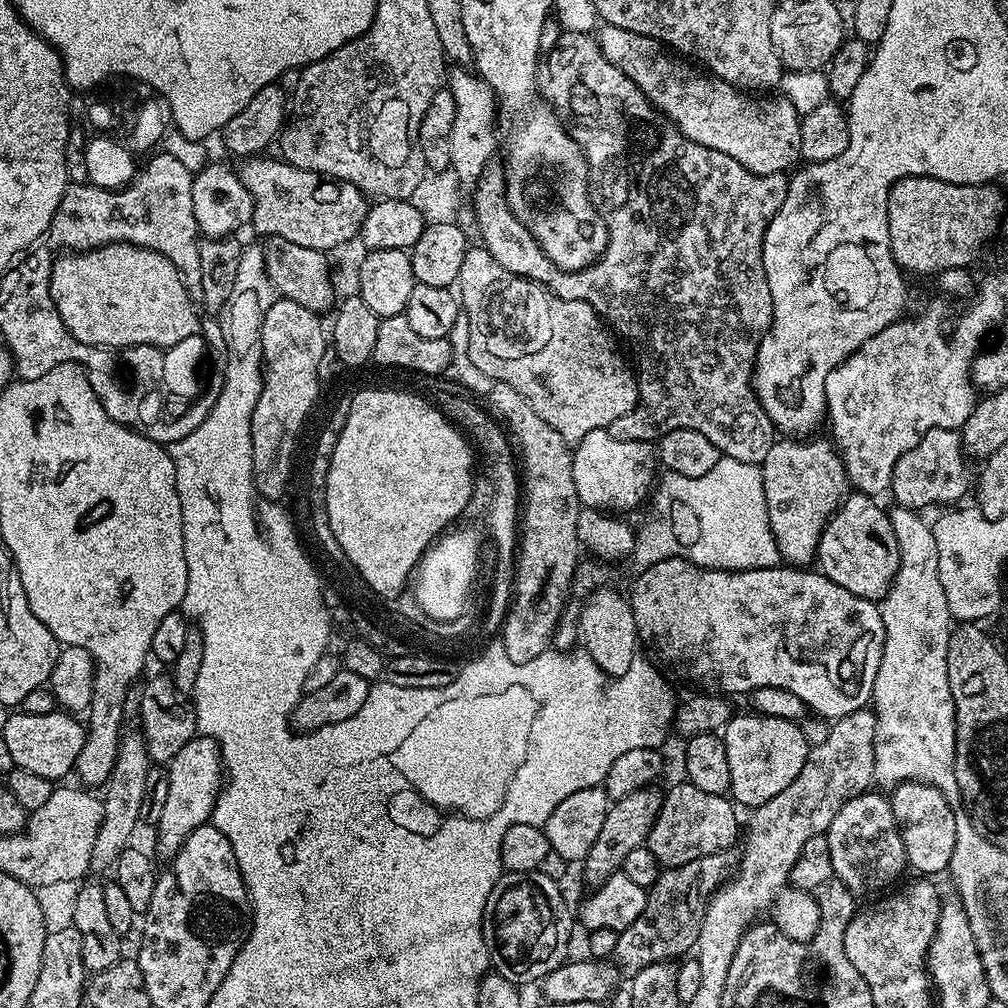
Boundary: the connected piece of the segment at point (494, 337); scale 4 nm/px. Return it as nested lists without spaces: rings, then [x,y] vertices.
[[[482,246],[469,247],[466,258],[462,258],[462,270],[458,281],[458,299],[461,309],[469,316],[470,361],[474,362],[479,370],[482,370],[488,378],[495,382],[506,382],[506,386],[514,386],[514,390],[518,390],[518,394],[522,394],[522,398],[526,398],[526,402],[530,402],[530,406],[534,406],[538,418],[550,422],[550,426],[554,426],[554,430],[558,430],[558,434],[562,434],[562,438],[569,446],[579,444],[582,438],[586,438],[586,434],[590,434],[590,430],[608,429],[614,421],[622,418],[622,414],[633,412],[636,408],[636,404],[640,401],[637,373],[628,371],[628,364],[624,361],[623,354],[620,353],[619,346],[621,347],[621,345],[618,343],[617,337],[610,331],[609,325],[586,302],[564,300],[544,284],[527,280],[524,276],[512,276],[510,270],[506,270],[506,266],[498,266],[498,262],[494,262],[494,258]]]

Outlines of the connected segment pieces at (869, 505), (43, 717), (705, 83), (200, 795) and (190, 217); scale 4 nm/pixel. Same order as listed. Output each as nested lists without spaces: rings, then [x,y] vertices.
[[[863,494],[845,496],[839,510],[828,520],[828,525],[822,530],[820,550],[818,553],[818,568],[829,576],[834,583],[842,586],[842,590],[850,590],[850,594],[861,596],[863,600],[879,602],[892,589],[894,578],[900,565],[898,538],[894,538],[894,526],[890,526],[890,518],[885,509],[880,509],[875,499]]]
[[[64,710],[48,714],[13,711],[2,729],[13,765],[22,770],[30,770],[30,774],[42,774],[42,778],[60,782],[67,772],[69,775],[75,769],[78,754],[86,747],[85,725],[76,720],[79,719],[75,715]]]
[[[604,24],[601,29],[598,39],[606,58],[614,62],[614,66],[618,66],[622,74],[646,94],[649,105],[663,112],[683,136],[690,138],[690,142],[730,154],[734,162],[742,162],[742,166],[756,176],[787,173],[788,167],[801,159],[802,116],[786,96],[760,94],[755,100],[752,97],[755,95],[735,88],[707,71],[695,72],[688,65],[691,63],[669,54],[665,45],[654,38],[622,30],[613,24]]]
[[[199,734],[193,736],[174,758],[166,765],[170,778],[170,790],[166,793],[166,806],[162,810],[162,818],[154,826],[156,832],[157,857],[171,858],[186,842],[186,838],[198,826],[209,823],[216,800],[220,797],[222,787],[222,761],[220,748],[209,736]]]
[[[166,151],[152,155],[147,157],[148,165],[137,171],[127,188],[113,190],[87,182],[69,183],[48,227],[46,241],[50,247],[68,252],[88,252],[107,244],[149,248],[165,256],[179,270],[189,296],[199,302],[202,298],[202,258],[198,258],[198,250],[202,236],[194,218],[194,174]]]

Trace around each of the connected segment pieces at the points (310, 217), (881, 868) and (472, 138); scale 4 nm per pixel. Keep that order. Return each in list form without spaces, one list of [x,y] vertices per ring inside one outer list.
[[[261,154],[241,159],[238,165],[242,186],[250,190],[250,198],[254,202],[251,227],[257,228],[262,234],[261,237],[286,238],[286,242],[294,242],[298,246],[306,246],[310,250],[318,250],[325,254],[331,253],[331,248],[340,248],[359,237],[360,227],[363,226],[363,220],[370,207],[370,200],[358,190],[358,186],[333,182],[305,168],[295,168],[283,158],[275,159],[271,160],[268,154]]]
[[[869,790],[850,798],[850,802],[834,814],[834,822],[830,822],[826,833],[834,874],[838,874],[840,881],[856,898],[867,892],[891,889],[891,884],[906,872],[908,859],[902,846],[902,834],[892,813],[892,801],[887,795],[879,794],[884,795]]]
[[[451,67],[446,74],[446,87],[455,102],[454,129],[451,134],[451,170],[461,183],[475,183],[489,165],[490,156],[498,148],[498,101],[496,92],[479,75],[465,67]]]

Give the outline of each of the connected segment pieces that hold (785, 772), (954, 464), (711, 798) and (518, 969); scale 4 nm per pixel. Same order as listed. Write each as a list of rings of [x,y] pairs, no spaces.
[[[733,715],[732,719],[722,729],[722,739],[726,746],[726,762],[730,762],[730,796],[737,805],[745,804],[748,810],[757,808],[760,804],[770,802],[794,778],[798,778],[798,770],[806,762],[810,751],[810,743],[804,737],[804,732],[792,720],[783,720],[780,716],[740,716]]]
[[[957,429],[930,430],[922,438],[922,442],[914,446],[914,450],[906,450],[906,454],[898,458],[892,475],[890,496],[902,508],[925,510],[931,504],[951,505],[951,500],[960,500],[967,492],[969,495],[973,491],[974,470],[972,472],[968,463],[970,460],[964,451],[964,441]]]
[[[681,782],[669,792],[665,791],[663,797],[664,804],[650,830],[646,846],[664,868],[677,868],[686,862],[694,862],[694,858],[706,858],[706,854],[729,851],[735,840],[737,843],[737,809],[727,795],[706,794],[706,790],[698,790],[698,786]]]
[[[538,870],[535,872],[504,872],[503,875],[501,875],[500,881],[494,886],[494,890],[490,890],[490,898],[486,898],[486,910],[482,918],[482,934],[484,935],[488,958],[495,975],[506,978],[511,984],[525,986],[524,984],[530,983],[531,980],[533,980],[533,982],[543,980],[546,974],[550,974],[550,970],[554,970],[559,964],[563,964],[569,959],[568,943],[572,940],[572,920],[574,924],[574,916],[573,913],[572,916],[568,913],[568,904],[564,901],[563,894],[560,893],[560,887],[561,885],[557,883],[557,881],[546,878]]]

